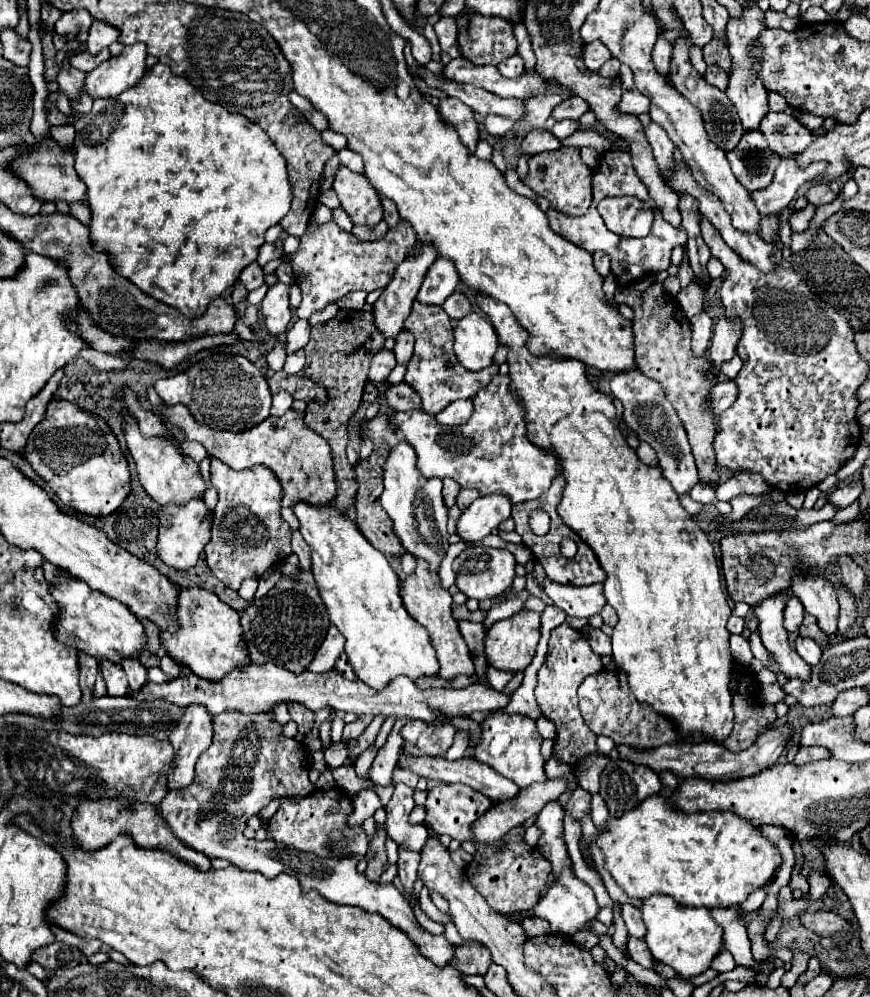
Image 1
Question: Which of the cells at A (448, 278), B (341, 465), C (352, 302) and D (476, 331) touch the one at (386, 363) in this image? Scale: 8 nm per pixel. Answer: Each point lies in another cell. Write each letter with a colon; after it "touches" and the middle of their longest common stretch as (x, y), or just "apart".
A: apart
B: touches (370, 362)
C: apart
D: apart

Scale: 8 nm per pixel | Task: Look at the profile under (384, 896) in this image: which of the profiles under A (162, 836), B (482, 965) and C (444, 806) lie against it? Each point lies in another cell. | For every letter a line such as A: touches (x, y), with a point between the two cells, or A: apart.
A: touches (178, 838)
B: touches (452, 955)
C: apart

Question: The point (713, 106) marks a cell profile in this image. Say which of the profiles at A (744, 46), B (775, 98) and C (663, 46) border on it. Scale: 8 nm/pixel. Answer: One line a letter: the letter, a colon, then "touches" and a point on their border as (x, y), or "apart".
A: touches (735, 109)
B: apart
C: touches (669, 61)

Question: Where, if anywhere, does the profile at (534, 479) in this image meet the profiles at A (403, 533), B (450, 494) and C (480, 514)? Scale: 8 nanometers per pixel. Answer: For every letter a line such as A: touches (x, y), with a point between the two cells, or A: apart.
A: touches (415, 461)
B: touches (453, 480)
C: touches (499, 492)

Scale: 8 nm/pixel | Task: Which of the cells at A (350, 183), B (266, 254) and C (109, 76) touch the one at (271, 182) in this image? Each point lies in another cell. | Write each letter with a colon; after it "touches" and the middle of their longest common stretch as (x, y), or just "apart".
A: apart
B: touches (258, 251)
C: touches (124, 90)

